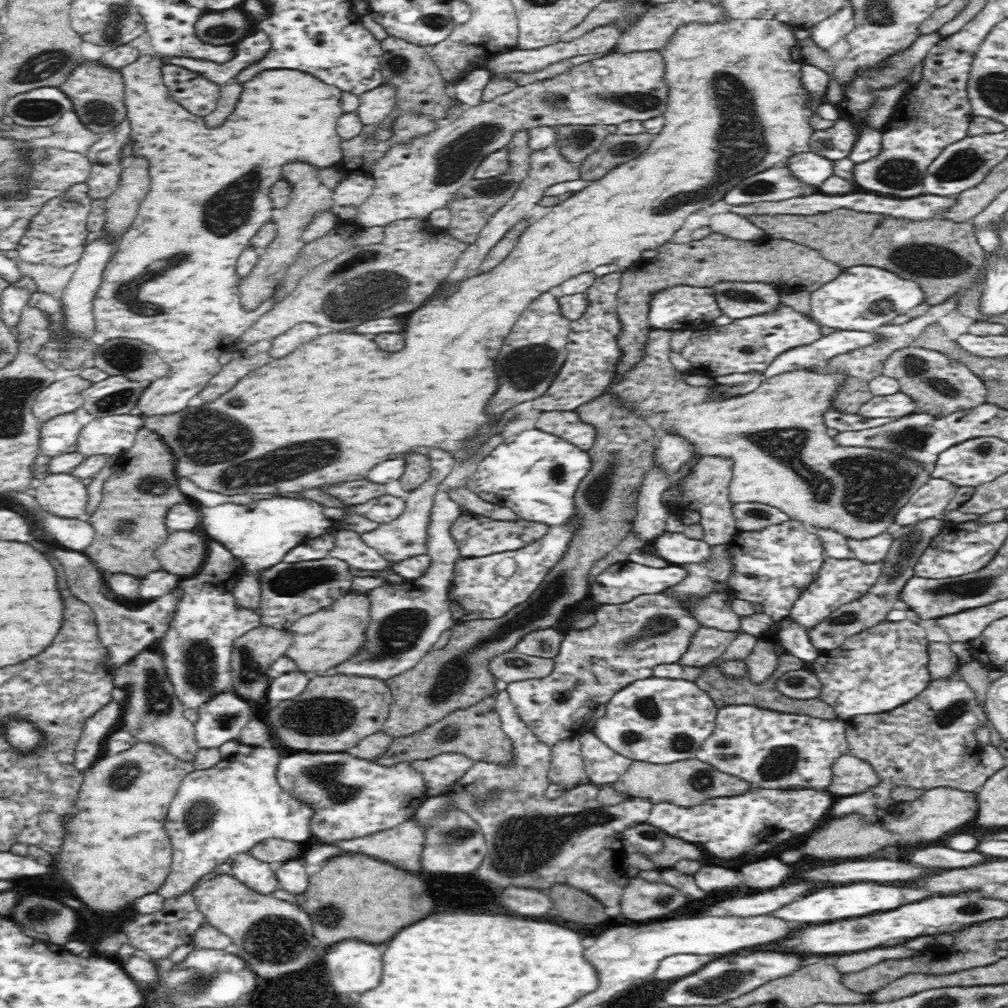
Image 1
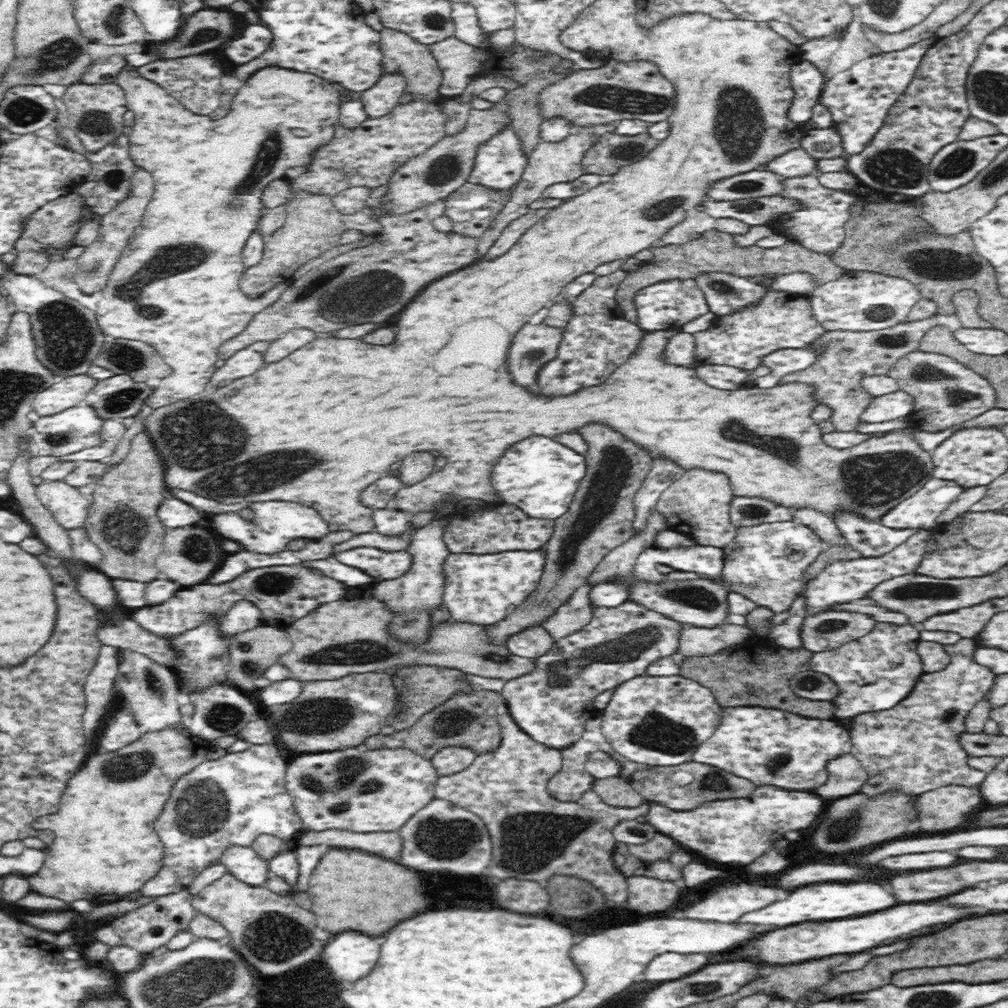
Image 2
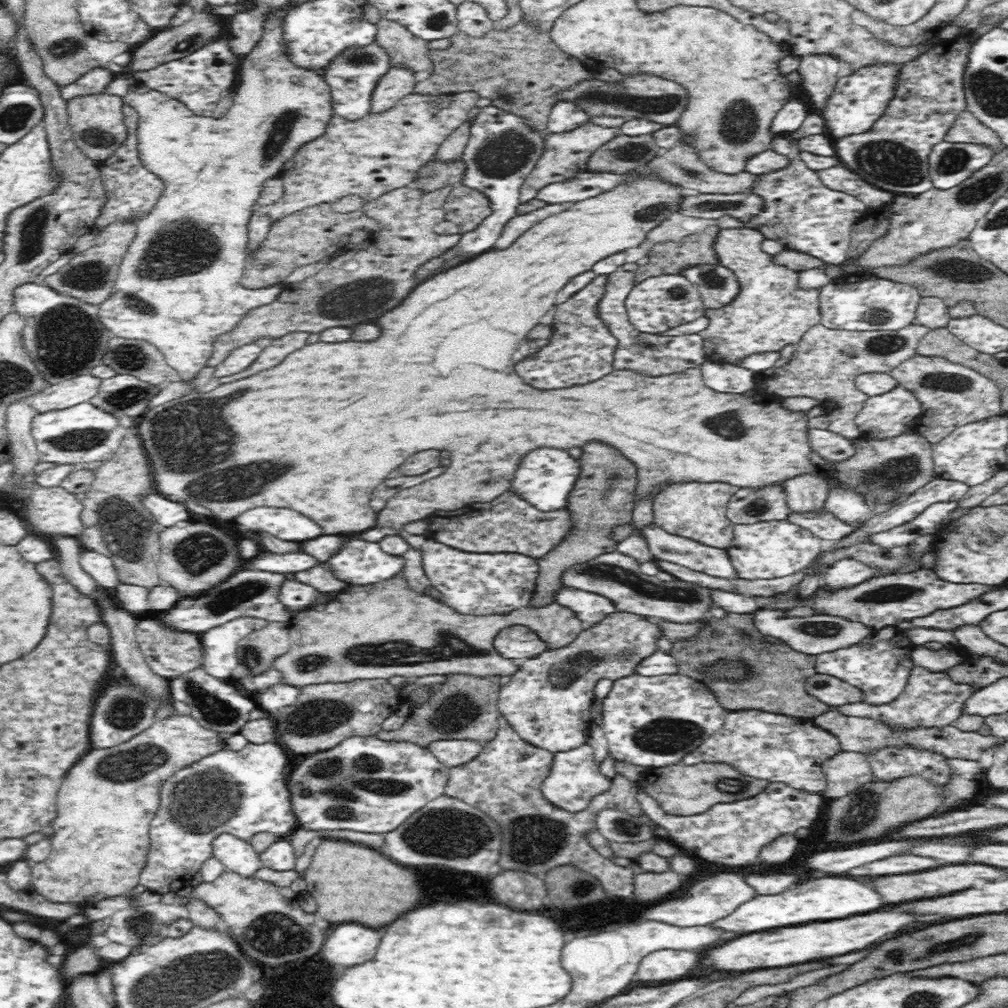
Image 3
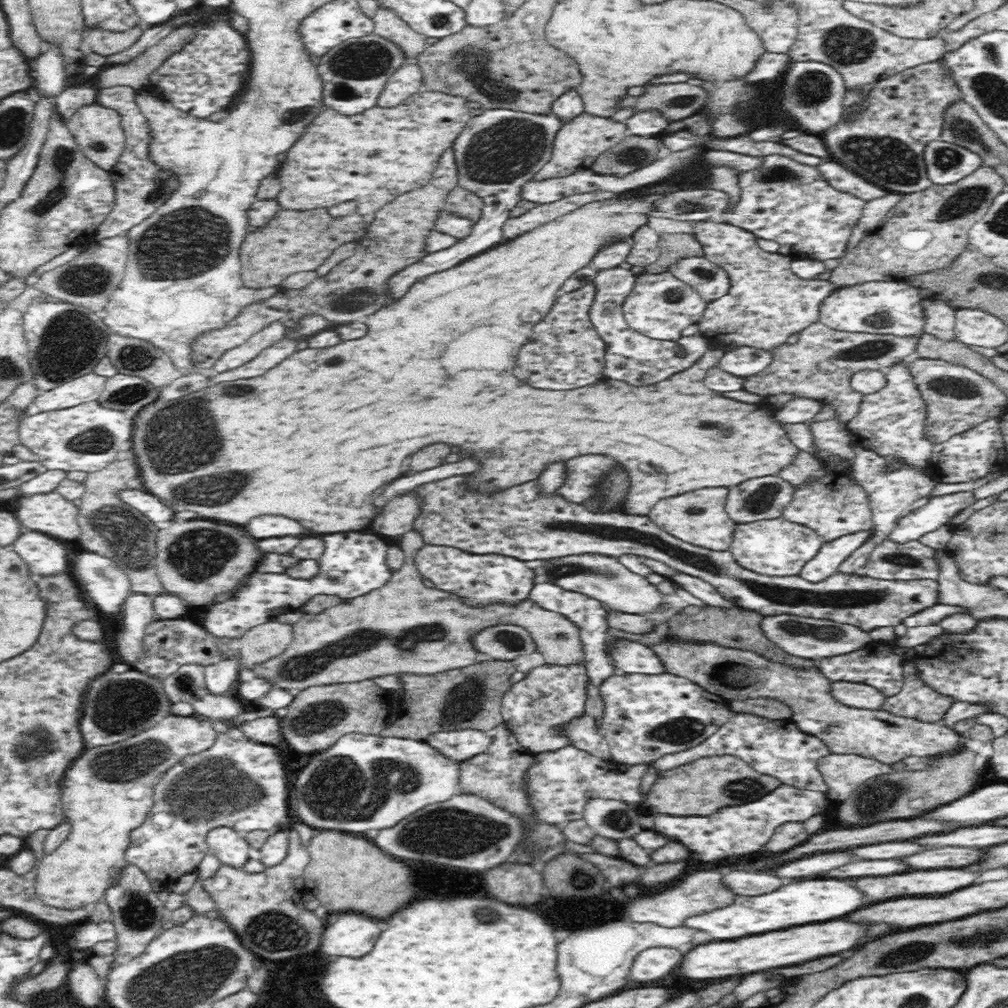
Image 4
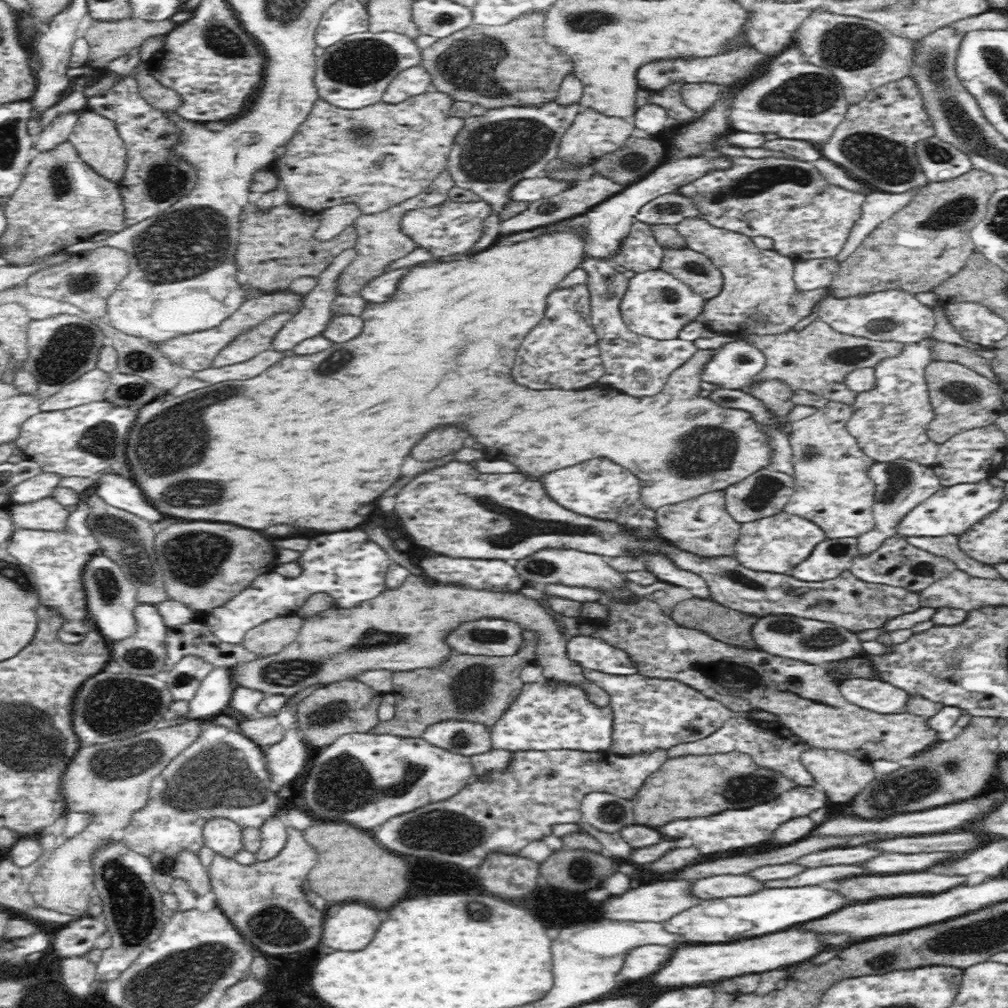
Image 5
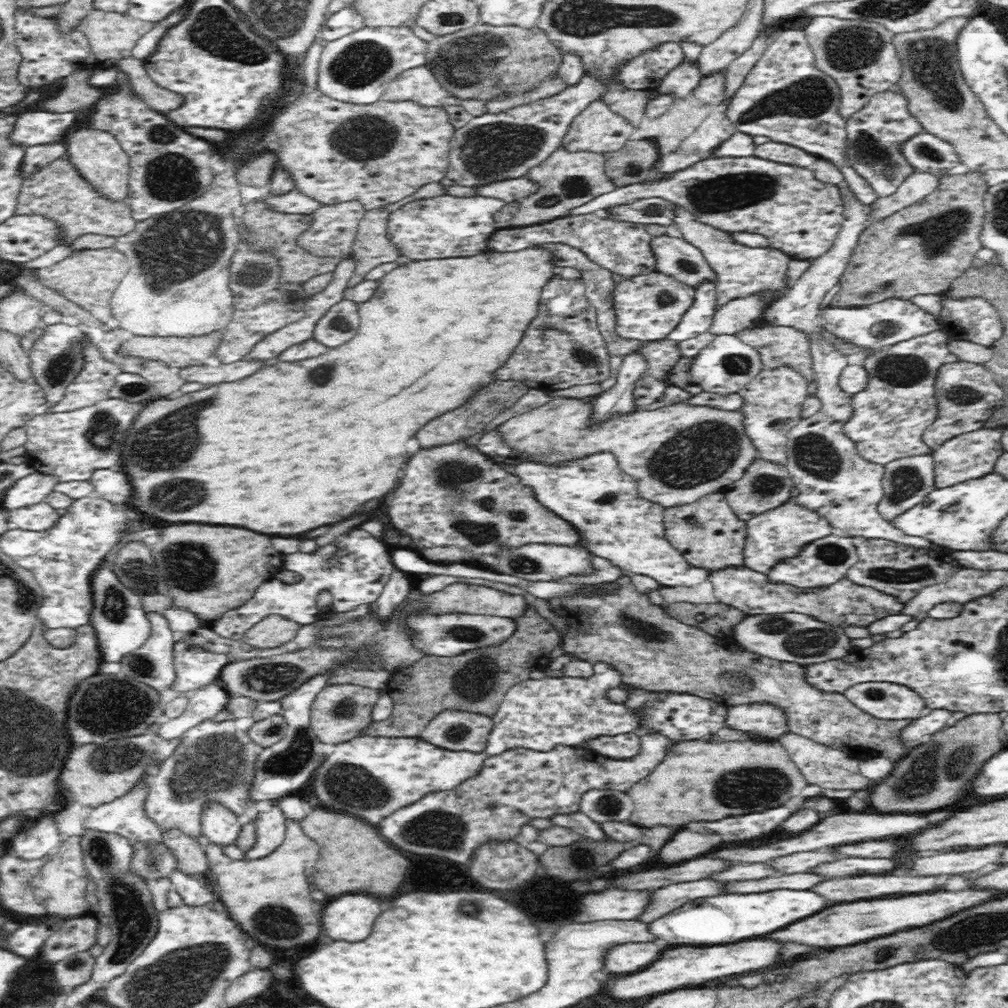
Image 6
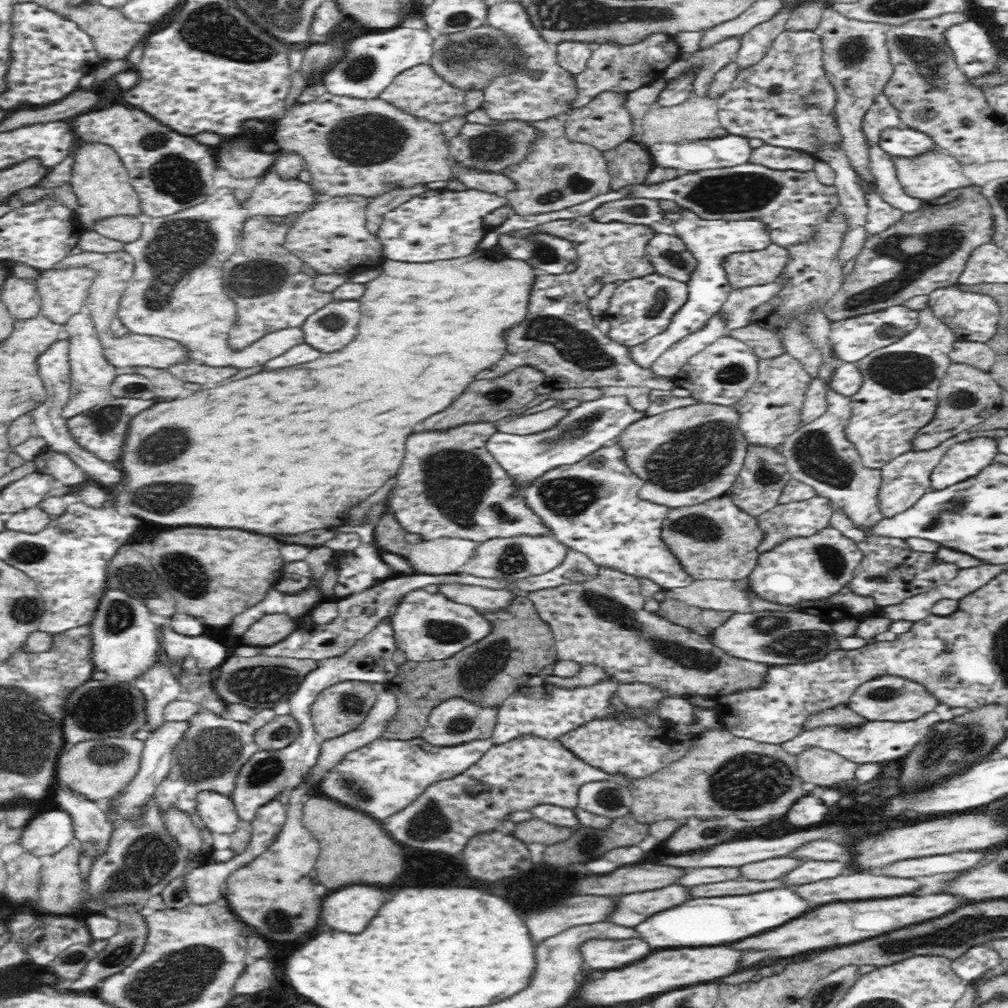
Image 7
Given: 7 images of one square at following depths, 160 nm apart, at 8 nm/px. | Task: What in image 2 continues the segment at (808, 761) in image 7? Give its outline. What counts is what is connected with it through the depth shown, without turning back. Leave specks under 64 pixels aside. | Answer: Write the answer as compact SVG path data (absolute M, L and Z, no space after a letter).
M842 754L840 758L828 761L826 772L828 772L827 781L814 791L824 798L860 793L861 786L868 778L868 773L862 763L852 754Z

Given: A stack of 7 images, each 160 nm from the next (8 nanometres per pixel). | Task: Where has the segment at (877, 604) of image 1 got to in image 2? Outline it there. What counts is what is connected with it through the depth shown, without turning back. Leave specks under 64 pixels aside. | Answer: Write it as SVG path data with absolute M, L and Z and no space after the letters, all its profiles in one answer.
M828 610L808 614L799 626L801 646L813 653L834 650L872 632L876 623L869 614L860 612Z

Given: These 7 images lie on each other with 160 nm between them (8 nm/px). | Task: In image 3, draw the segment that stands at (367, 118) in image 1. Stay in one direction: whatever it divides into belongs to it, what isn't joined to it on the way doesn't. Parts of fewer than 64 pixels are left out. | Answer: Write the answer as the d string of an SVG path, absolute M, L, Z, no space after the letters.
M406 66L391 67L378 82L373 92L371 111L384 112L393 108L402 98L414 93L417 85L414 71Z

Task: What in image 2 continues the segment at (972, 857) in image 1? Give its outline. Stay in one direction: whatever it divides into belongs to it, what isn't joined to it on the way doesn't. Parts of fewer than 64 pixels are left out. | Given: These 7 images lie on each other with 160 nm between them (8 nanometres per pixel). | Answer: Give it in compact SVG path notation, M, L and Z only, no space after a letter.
M926 852L926 854L904 854L904 856L892 856L882 862L878 862L878 868L884 870L932 870L932 868L944 868L956 864L956 858L948 852Z

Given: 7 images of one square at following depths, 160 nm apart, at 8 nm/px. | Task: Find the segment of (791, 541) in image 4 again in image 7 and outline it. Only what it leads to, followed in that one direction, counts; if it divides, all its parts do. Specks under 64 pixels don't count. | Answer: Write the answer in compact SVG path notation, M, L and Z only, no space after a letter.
M820 495L803 502L777 505L757 517L760 527L766 531L759 551L770 550L791 536L816 534L817 530L830 525L834 511L836 510L830 499Z

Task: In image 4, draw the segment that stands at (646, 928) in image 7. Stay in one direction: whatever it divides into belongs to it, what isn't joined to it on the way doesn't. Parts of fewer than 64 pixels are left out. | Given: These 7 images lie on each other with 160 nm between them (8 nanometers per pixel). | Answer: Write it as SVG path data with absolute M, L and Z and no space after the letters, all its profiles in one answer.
M804 880L790 886L782 886L762 896L738 896L728 906L714 908L704 914L688 916L682 922L682 926L702 930L714 940L734 940L734 938L764 934L770 930L782 930L790 926L834 920L860 908L862 904L864 904L862 894L856 892L856 888L852 888L846 880Z

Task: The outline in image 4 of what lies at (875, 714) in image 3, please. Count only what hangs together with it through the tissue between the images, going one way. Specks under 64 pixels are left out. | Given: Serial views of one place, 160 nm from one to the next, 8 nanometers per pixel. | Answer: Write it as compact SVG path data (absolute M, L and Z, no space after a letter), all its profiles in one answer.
M906 662L903 666L903 687L898 694L888 697L882 709L904 718L916 718L924 722L940 722L942 715L953 703L951 698L929 689L915 676L915 666Z

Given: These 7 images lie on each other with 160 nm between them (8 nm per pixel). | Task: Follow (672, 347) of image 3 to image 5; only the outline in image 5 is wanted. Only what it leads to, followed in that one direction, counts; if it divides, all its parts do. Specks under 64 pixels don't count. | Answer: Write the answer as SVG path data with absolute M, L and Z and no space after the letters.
M588 255L577 267L587 272L585 285L589 291L591 323L597 334L599 351L604 363L604 376L600 378L600 382L618 388L634 398L660 394L668 382L670 373L682 366L697 351L694 343L678 337L655 339L628 330L619 311L628 278L616 271L608 260Z

